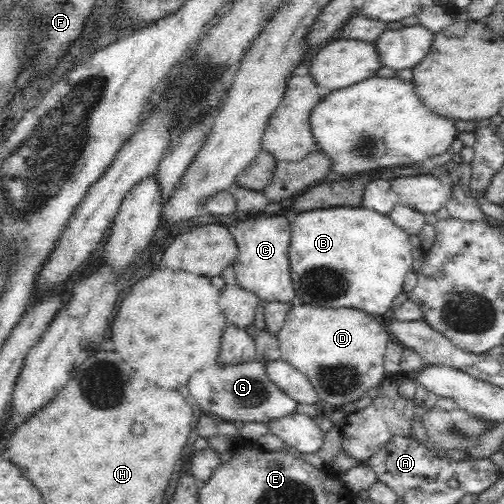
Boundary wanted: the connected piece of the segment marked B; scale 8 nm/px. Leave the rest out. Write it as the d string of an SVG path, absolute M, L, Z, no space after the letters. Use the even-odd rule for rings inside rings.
M332 206L291 215L289 264L295 296L304 304L326 308L363 310L370 315L390 310L392 300L402 292L406 273L413 268L409 234L387 215L364 206Z

